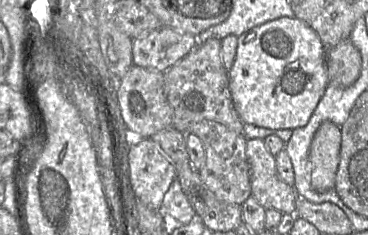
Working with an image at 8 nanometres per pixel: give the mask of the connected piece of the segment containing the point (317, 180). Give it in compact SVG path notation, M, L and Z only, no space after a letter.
M324 121L314 134L309 150L311 187L317 192L335 188L340 161L341 127Z

